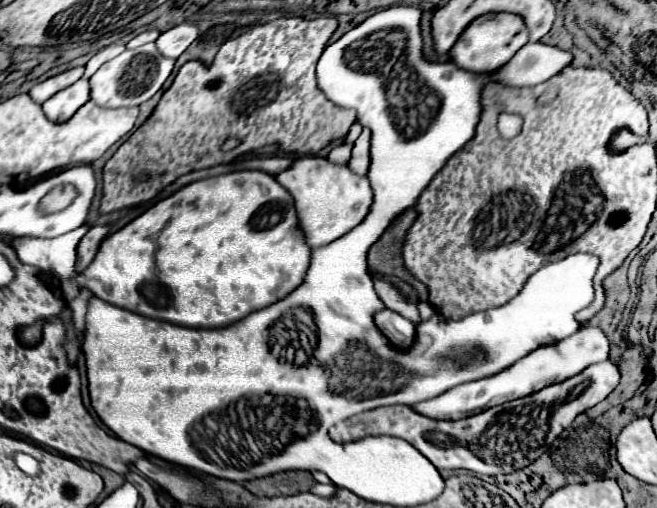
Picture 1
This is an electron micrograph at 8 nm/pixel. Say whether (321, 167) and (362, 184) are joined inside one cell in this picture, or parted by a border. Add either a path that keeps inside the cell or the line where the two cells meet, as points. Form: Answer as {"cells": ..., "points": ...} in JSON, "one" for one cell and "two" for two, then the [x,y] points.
{"cells":"one","points":[[361,192]]}

